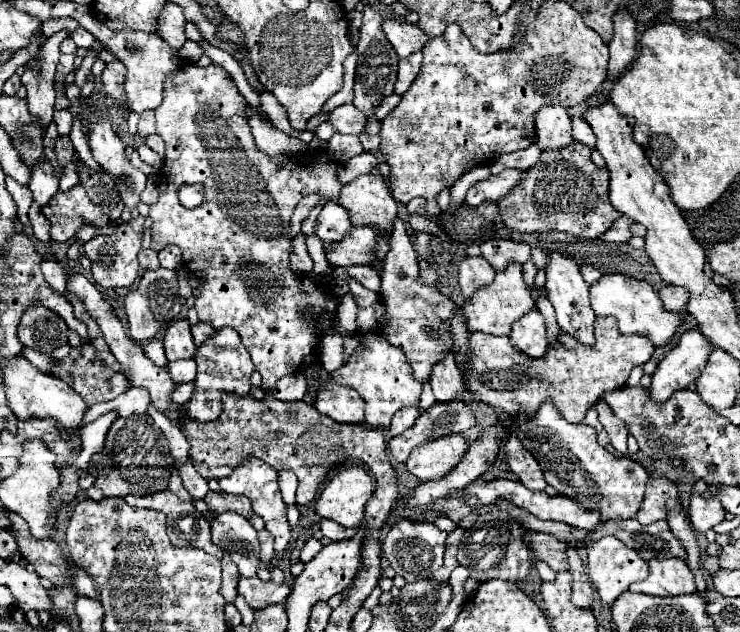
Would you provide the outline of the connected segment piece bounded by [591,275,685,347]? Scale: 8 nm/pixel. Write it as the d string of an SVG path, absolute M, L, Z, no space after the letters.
M603 275L591 287L591 303L597 305L597 315L617 317L619 331L623 335L645 335L655 347L665 347L685 321L679 313L669 313L663 309L663 303L651 285L623 275Z

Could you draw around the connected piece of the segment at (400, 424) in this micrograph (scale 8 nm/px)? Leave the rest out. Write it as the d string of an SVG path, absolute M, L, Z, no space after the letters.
M417 407L415 409L401 409L399 413L395 413L395 417L391 421L391 427L389 427L391 435L399 435L405 429L413 427L415 421L417 421L417 417L419 417L419 409Z

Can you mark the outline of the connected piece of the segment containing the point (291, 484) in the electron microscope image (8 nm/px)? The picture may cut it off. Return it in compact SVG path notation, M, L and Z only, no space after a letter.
M279 471L279 485L281 485L281 493L283 493L285 504L296 504L293 495L296 494L297 490L297 477L291 471Z

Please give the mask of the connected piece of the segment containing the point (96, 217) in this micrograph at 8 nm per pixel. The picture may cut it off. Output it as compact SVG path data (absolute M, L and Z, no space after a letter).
M73 185L67 193L55 193L55 197L43 207L43 215L51 221L51 225L79 225L83 227L81 217L87 217L93 225L107 225L109 217L91 203L83 185Z

